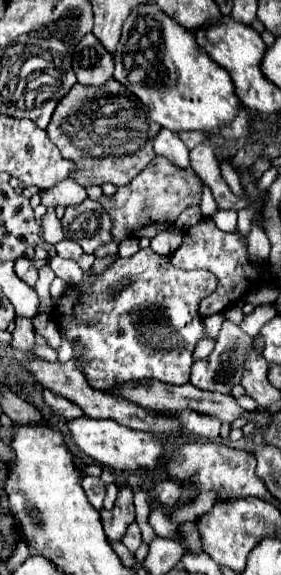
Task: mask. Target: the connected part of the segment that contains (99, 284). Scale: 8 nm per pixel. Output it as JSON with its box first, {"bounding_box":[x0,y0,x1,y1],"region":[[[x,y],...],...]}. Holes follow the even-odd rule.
{"bounding_box":[56,248,216,390],"region":[[[152,248],[138,250],[130,258],[118,258],[102,278],[96,278],[88,284],[90,272],[84,272],[84,280],[70,288],[70,296],[60,300],[56,308],[56,322],[62,324],[62,332],[74,346],[74,354],[80,362],[86,362],[84,376],[88,384],[96,390],[108,390],[118,382],[128,380],[160,380],[166,384],[184,384],[190,378],[190,366],[194,362],[192,352],[200,338],[204,338],[202,318],[198,316],[198,304],[202,298],[210,296],[216,290],[216,278],[204,270],[180,270],[166,262],[166,256],[158,256]],[[130,278],[130,284],[124,286],[118,294],[112,294],[112,288],[120,280]]]}

